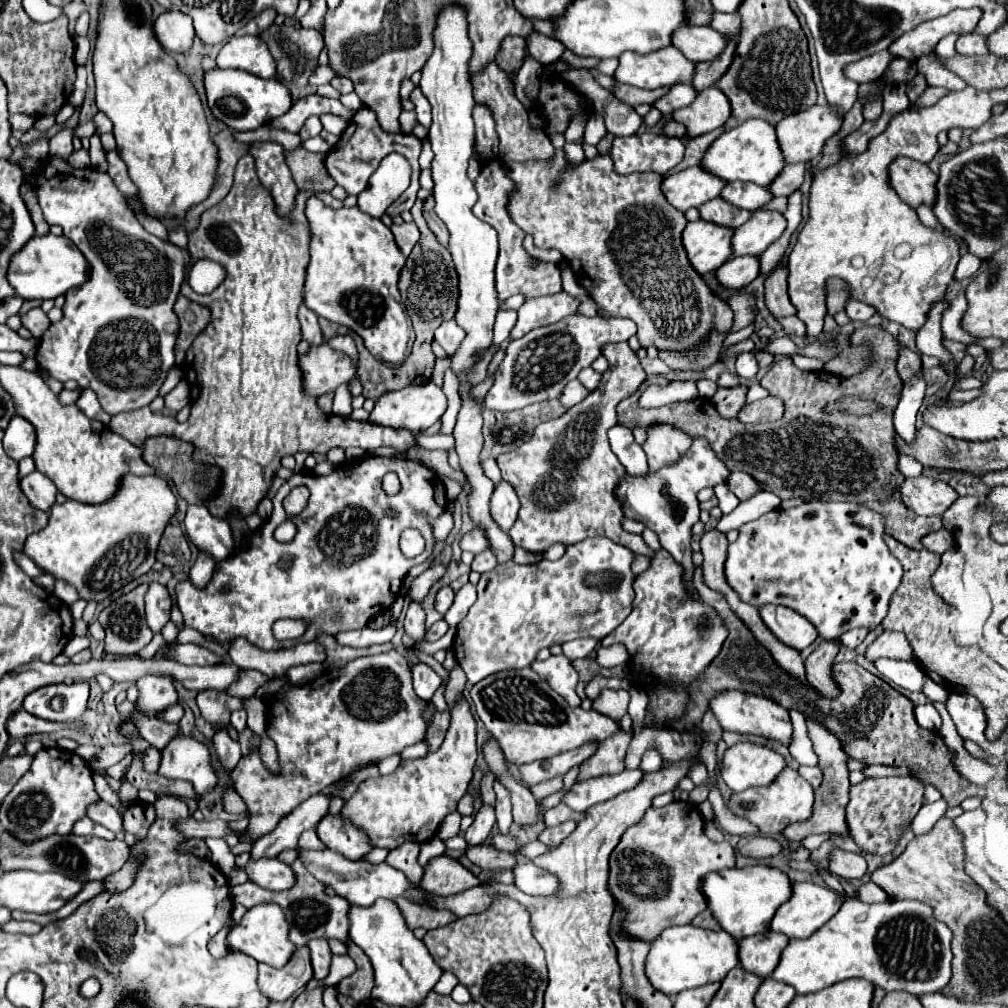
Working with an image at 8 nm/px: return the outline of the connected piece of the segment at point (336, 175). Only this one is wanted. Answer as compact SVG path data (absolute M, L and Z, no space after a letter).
M360 108L354 118L348 122L346 130L340 134L340 140L334 148L330 148L330 152L324 158L324 168L326 172L334 178L334 182L338 186L342 186L348 194L360 194L366 188L368 176L374 174L374 170L378 168L378 164L382 162L384 156L398 152L402 156L406 156L406 160L410 160L412 164L412 182L410 188L402 193L400 198L394 201L386 210L386 214L391 217L400 216L404 210L410 210L416 202L416 192L420 188L418 184L418 176L420 176L420 164L418 164L418 156L420 156L420 140L414 138L412 134L386 134L382 132L380 124L376 122L376 114L370 108Z

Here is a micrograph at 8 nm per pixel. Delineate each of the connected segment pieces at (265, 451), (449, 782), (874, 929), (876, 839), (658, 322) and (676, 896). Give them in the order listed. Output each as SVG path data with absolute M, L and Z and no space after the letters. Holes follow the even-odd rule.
M244 156L236 164L234 184L228 196L206 210L202 214L200 226L188 234L188 252L190 260L214 260L226 268L226 280L218 286L212 294L196 294L188 282L182 284L182 296L192 302L206 304L212 310L212 322L206 326L204 332L196 336L192 342L186 362L184 374L190 384L190 418L180 424L174 418L166 418L164 414L154 414L148 406L132 412L122 412L114 416L108 424L112 432L126 438L134 446L142 446L146 438L168 434L174 438L182 438L186 442L194 442L198 448L198 462L218 464L224 472L224 486L222 486L222 500L218 504L208 504L208 510L218 516L226 518L226 508L242 508L242 516L248 516L256 510L258 502L266 496L274 472L280 468L280 458L296 452L310 452L310 454L326 454L330 448L348 448L356 446L362 450L376 450L380 446L390 446L398 452L406 452L412 448L414 436L406 430L386 428L370 422L347 421L346 417L328 416L316 406L316 398L308 396L302 388L302 374L298 368L298 352L296 346L302 338L300 322L296 318L298 308L302 304L300 290L304 288L306 266L310 258L310 224L306 218L305 198L311 196L310 191L300 190L296 197L294 220L286 222L276 214L276 204L266 188L262 188L260 180L254 172L254 160Z
M460 696L450 710L450 728L442 746L424 758L402 762L390 776L364 780L356 794L342 808L342 816L354 820L368 832L374 846L398 848L404 842L426 842L436 832L448 812L456 810L458 800L466 794L476 762L476 718L470 712L466 696Z
M827 867L818 869L828 887L842 894L844 904L828 924L814 932L814 936L790 940L782 952L780 964L772 972L774 980L794 986L798 994L810 994L848 978L864 978L882 986L886 992L904 990L918 998L930 992L940 992L950 982L952 930L934 918L928 904L920 900L864 904L858 898L846 895Z
M868 778L856 786L850 788L850 802L846 806L846 822L850 828L850 836L856 840L856 844L872 854L888 854L894 850L898 836L902 832L902 828L914 820L914 816L918 814L920 806L922 806L922 794L924 794L924 784L916 778Z
M556 150L556 156L554 160L550 160L550 164L538 164L538 162L530 162L530 164L520 164L520 162L510 162L506 164L506 174L518 184L518 190L512 194L510 198L510 216L514 216L516 224L526 232L526 234L532 234L534 236L534 244L538 248L556 248L562 252L562 256L566 258L568 264L572 264L572 270L576 274L576 280L578 284L588 292L588 296L596 302L598 306L598 316L602 318L630 318L636 322L638 326L638 340L642 346L646 344L652 344L656 348L680 348L680 350L686 350L686 348L694 348L696 344L702 342L702 338L710 332L710 330L718 330L718 332L728 332L728 328L732 326L732 312L730 312L730 306L720 298L716 296L710 286L702 280L702 276L692 268L688 256L686 256L686 250L684 250L684 244L682 244L682 232L688 224L684 212L676 210L674 206L668 204L666 196L662 194L662 176L658 174L652 174L652 172L644 172L644 174L618 174L614 170L614 162L610 156L596 156L594 160L584 160L580 166L576 168L570 168L570 170L564 170L564 150ZM556 178L560 178L560 184L556 190L552 190Z
M674 800L662 808L650 808L640 822L628 826L622 834L610 854L608 888L630 912L630 920L626 920L630 936L654 940L670 926L690 924L706 908L706 896L700 890L702 876L734 866L736 850L728 842L710 842L702 826L696 804Z

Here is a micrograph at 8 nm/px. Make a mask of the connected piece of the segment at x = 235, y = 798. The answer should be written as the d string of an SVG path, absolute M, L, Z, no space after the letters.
M230 788L230 790L224 794L224 808L226 808L226 812L230 812L230 814L242 814L242 812L246 812L246 804L242 802L242 798L236 794L234 788Z

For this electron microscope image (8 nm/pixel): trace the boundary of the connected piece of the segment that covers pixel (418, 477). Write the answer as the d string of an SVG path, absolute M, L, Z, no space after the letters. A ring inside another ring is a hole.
M358 458L338 464L328 476L294 472L276 492L272 504L272 516L258 533L250 535L246 550L218 562L206 588L196 588L190 578L176 584L176 604L184 616L184 624L204 636L212 636L220 644L246 638L260 650L280 650L292 648L298 642L314 642L318 634L336 636L344 630L364 628L396 600L406 572L430 558L434 538L428 518L438 518L444 512L446 496L436 474L420 462L408 458ZM386 472L398 474L400 490L394 496L388 496L380 488ZM300 484L310 490L310 498L308 506L290 518L298 534L288 544L276 542L272 538L276 526L288 520L282 500ZM416 496L418 508L406 508L408 500ZM386 510L394 510L398 514L396 520L388 520L384 516ZM406 528L420 530L426 540L426 550L412 560L404 558L398 546L400 534ZM224 588L230 588L230 592L222 592ZM280 618L304 618L312 624L302 638L278 642L272 634L272 624Z

